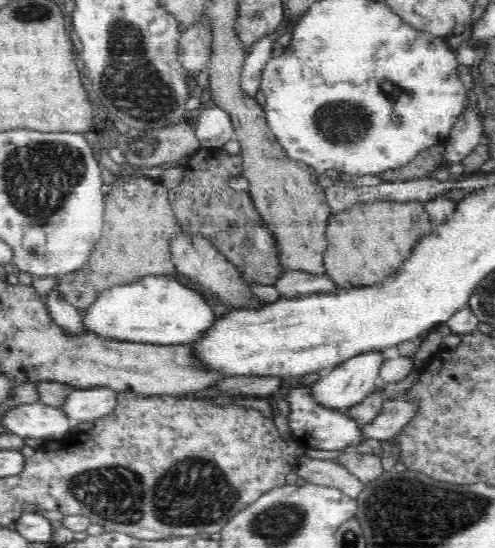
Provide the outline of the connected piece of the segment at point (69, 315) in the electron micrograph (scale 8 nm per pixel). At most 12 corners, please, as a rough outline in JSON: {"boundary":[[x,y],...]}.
{"boundary":[[56,288],[46,305],[56,325],[68,335],[84,332],[82,312]]}

